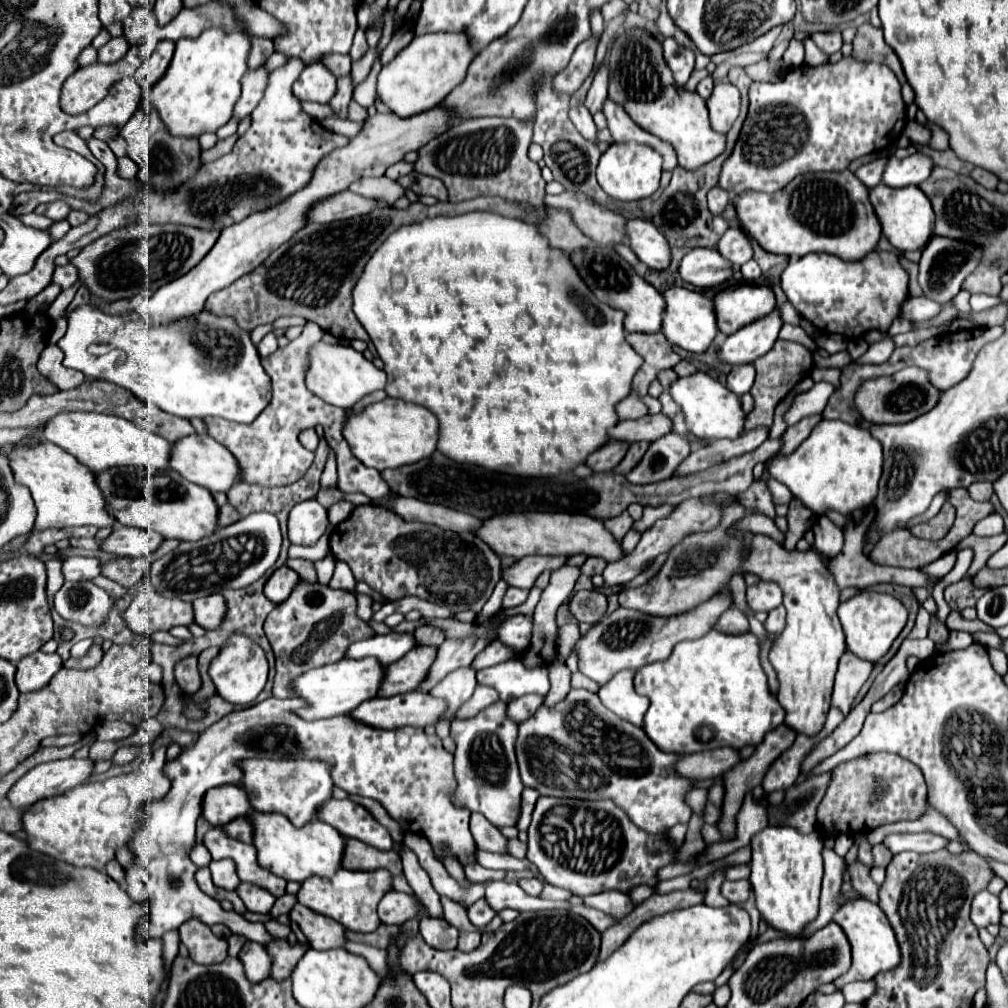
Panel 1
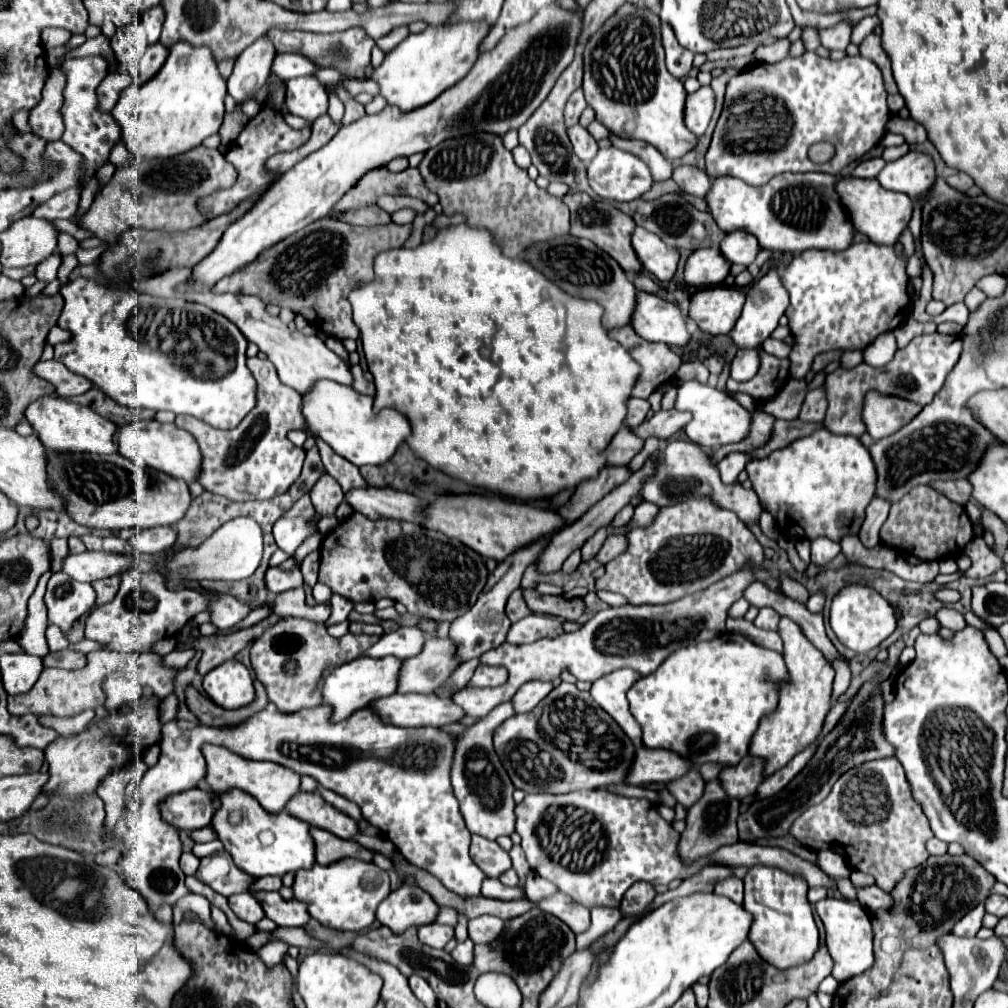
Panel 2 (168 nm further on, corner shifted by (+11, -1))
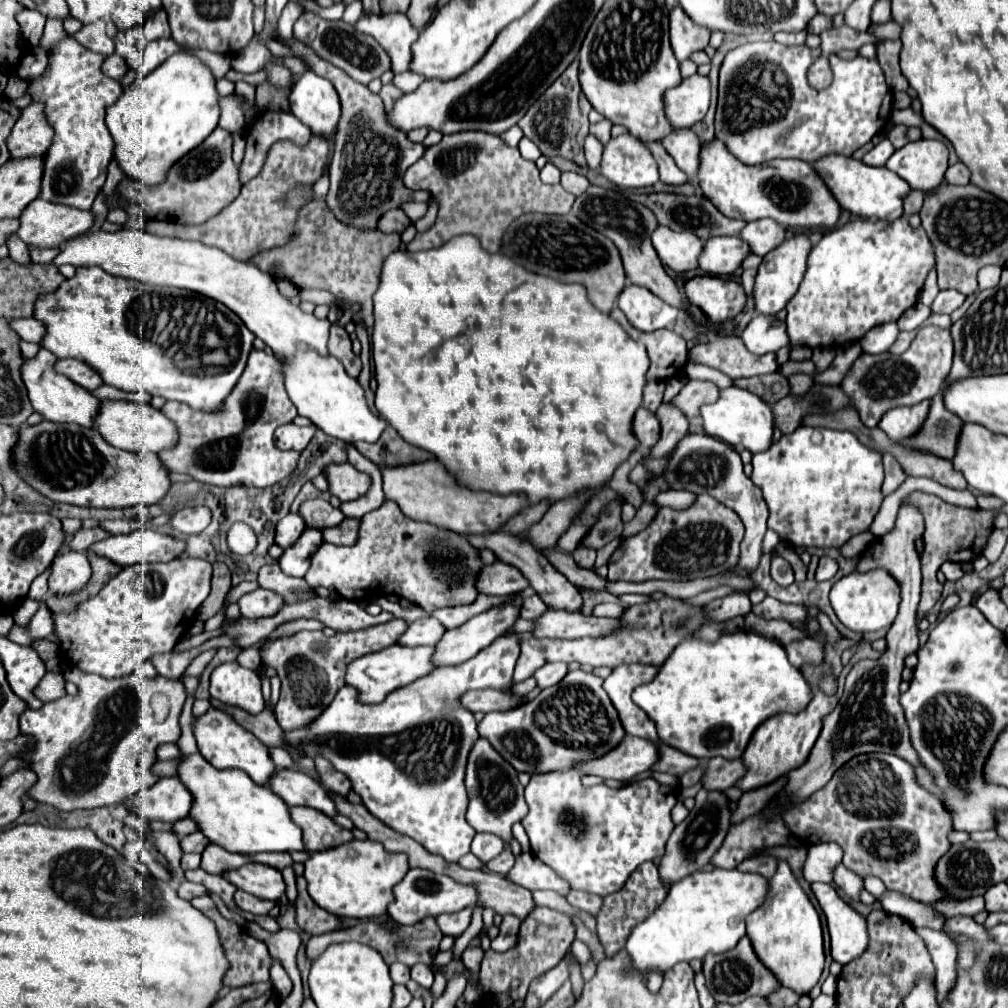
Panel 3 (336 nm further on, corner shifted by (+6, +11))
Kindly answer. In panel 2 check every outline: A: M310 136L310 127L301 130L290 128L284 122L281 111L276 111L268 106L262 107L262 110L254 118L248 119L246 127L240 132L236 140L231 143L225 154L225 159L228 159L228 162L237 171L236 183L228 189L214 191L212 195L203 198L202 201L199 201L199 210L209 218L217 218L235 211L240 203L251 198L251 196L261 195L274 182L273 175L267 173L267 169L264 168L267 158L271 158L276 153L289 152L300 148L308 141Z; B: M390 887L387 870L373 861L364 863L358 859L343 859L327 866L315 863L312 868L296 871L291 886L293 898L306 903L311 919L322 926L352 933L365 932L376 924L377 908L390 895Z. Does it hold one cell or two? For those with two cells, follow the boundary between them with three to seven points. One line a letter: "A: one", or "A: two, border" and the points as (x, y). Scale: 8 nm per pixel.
A: one
B: one

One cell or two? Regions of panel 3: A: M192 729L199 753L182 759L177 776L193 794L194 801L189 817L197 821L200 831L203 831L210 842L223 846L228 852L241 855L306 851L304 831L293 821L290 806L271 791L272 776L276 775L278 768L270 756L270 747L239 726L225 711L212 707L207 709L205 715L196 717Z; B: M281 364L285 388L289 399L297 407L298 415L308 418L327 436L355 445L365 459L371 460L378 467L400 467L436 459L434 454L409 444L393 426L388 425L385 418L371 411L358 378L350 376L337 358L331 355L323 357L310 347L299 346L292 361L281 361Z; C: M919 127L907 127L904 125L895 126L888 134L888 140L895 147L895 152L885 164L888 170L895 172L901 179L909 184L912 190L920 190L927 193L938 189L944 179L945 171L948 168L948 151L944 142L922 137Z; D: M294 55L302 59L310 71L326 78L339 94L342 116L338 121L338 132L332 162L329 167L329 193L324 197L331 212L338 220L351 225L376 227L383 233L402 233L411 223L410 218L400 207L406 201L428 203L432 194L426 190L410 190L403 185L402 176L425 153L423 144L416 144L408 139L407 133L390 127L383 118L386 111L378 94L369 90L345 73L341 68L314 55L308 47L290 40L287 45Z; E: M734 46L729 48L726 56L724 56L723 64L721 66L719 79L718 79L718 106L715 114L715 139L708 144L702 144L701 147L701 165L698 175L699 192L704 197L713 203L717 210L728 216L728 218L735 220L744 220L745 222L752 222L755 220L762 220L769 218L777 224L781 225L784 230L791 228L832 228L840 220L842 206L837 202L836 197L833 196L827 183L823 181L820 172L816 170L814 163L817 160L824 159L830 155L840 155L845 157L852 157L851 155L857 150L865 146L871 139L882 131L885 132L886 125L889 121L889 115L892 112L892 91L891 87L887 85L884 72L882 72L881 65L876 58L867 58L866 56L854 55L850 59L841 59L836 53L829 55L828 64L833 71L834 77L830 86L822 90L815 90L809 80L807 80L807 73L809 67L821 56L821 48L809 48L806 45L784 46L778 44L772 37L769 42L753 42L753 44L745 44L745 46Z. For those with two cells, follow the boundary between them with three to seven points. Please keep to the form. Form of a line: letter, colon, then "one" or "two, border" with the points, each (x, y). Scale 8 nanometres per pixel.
A: two, border (199, 753), (217, 768), (238, 768), (244, 771), (254, 782), (261, 786), (269, 787)
B: two, border (388, 425), (375, 442), (371, 443), (360, 440), (353, 444)
C: two, border (922, 137), (909, 141), (895, 149)
D: two, border (399, 208), (392, 207), (387, 209), (378, 218), (376, 226)
E: two, border (715, 139), (748, 165), (776, 158), (797, 158), (813, 163)

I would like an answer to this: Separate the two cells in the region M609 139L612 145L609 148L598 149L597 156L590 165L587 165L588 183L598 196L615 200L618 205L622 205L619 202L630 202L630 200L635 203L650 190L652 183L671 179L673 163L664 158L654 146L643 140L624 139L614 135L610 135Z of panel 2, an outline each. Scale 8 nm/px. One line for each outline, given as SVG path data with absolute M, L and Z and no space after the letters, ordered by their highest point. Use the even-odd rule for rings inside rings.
M610 135L609 139L611 139L615 148L631 152L634 156L638 156L640 160L644 161L648 169L650 169L653 183L665 182L671 179L673 163L669 159L664 158L654 146L643 142L643 140L624 139L614 135Z
M610 145L609 148L598 149L597 156L587 167L588 183L592 186L593 192L604 199L615 200L618 205L622 205L619 202L630 202L630 200L635 203L650 190L653 183L650 169L644 161L631 152L625 152L613 145Z

